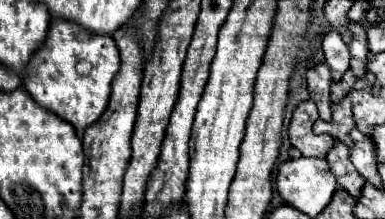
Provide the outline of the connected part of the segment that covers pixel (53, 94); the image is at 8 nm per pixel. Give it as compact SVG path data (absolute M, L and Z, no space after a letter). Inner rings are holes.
M53 19L43 47L31 57L25 75L25 91L37 105L65 119L75 129L87 129L105 113L111 97L111 83L119 73L119 65L119 49L111 37L87 35L87 31L75 27L75 23ZM79 65L85 65L85 69L81 71Z

